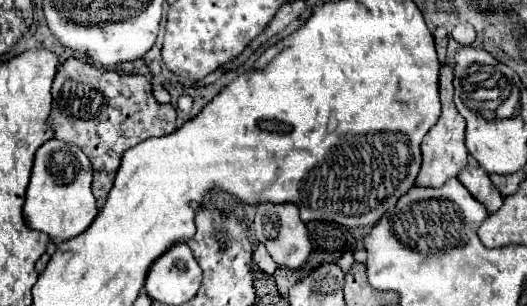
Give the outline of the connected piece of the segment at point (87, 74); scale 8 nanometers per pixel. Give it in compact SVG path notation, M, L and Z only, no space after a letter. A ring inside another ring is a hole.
M74 56L58 66L52 96L54 102L48 126L54 128L58 140L80 146L90 158L94 168L92 192L98 200L98 208L106 202L124 150L146 138L166 136L176 130L176 110L172 104L160 104L154 98L152 84L148 84L144 76L122 76L112 70L100 70Z

